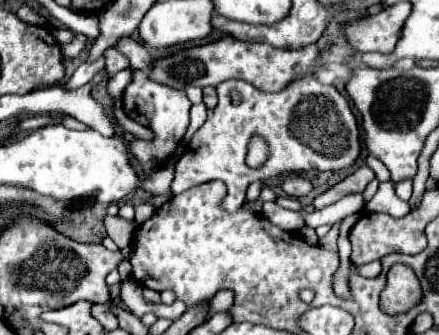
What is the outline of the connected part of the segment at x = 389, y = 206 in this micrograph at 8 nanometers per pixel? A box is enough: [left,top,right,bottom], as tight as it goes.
[366,181,410,218]

